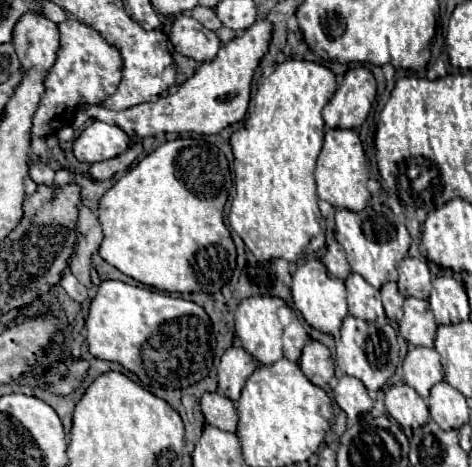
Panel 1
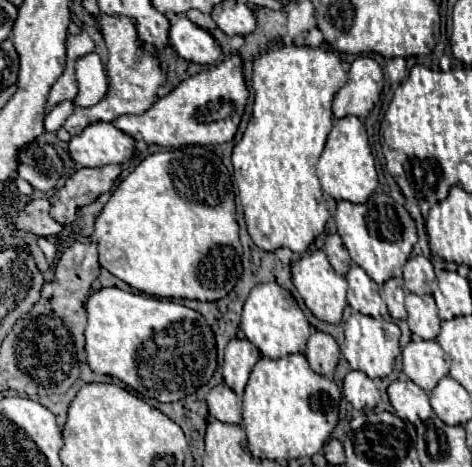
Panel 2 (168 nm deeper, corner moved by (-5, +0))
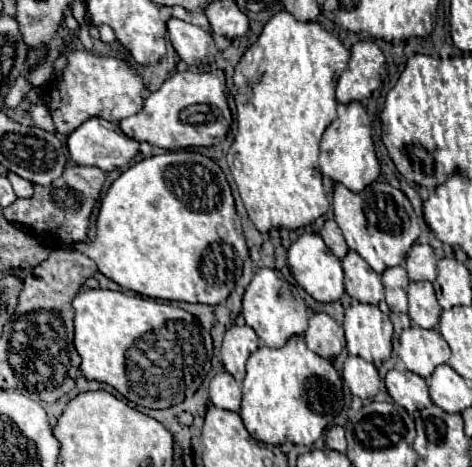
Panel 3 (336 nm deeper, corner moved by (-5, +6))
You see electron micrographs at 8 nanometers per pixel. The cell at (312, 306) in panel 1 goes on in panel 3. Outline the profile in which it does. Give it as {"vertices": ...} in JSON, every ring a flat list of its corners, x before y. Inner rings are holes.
{"vertices":[[314,232,300,234,292,242,292,246,288,248,288,268,294,280,318,302,334,302,344,294,344,282,342,282,344,274,342,274,340,260,334,258,334,254,330,254,320,234,314,234]]}

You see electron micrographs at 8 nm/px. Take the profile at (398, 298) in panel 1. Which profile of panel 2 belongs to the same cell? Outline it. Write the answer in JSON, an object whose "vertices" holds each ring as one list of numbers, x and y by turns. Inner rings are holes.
{"vertices":[[388,280,382,288,382,298,390,310,390,316,394,320,404,320,406,318,406,308,404,308,404,298,406,298,406,290,402,288,402,284,398,280]]}

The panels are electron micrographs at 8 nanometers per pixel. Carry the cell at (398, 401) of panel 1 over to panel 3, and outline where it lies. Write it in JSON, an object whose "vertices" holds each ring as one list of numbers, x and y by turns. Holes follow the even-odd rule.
{"vertices":[[390,370,384,378,386,390,396,404,406,408,408,412,422,410,432,404,428,396,428,384,414,372,398,372]]}

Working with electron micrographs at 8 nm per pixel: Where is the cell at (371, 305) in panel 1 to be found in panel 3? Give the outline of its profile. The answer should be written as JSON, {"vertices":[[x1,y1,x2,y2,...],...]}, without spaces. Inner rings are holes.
{"vertices":[[350,250,342,258,342,270,344,270,344,288,352,298,374,306,384,298,380,274,374,272,358,252]]}

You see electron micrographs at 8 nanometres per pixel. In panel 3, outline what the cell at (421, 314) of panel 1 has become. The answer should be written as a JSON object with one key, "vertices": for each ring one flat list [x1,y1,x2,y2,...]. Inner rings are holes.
{"vertices":[[410,282,408,286,408,316,420,328,438,328,442,306,436,300,430,282]]}

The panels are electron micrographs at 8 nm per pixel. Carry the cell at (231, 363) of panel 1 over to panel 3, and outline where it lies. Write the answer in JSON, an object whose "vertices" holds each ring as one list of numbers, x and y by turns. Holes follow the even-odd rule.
{"vertices":[[232,324,226,330,224,342,222,342,222,364,224,364,224,370,230,372,238,384,244,380,244,374,246,374,244,364,248,356,256,352,256,348,258,348,258,336,250,326]]}

